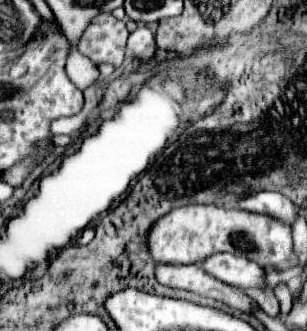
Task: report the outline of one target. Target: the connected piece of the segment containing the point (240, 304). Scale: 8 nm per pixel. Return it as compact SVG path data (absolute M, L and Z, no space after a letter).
M155 264L155 278L163 286L191 290L201 296L211 296L215 300L221 300L229 304L231 308L239 308L249 312L251 304L255 304L249 296L245 296L235 286L229 286L209 274L197 264Z

